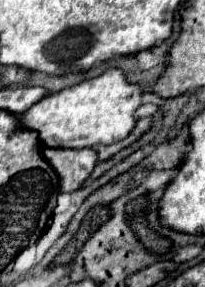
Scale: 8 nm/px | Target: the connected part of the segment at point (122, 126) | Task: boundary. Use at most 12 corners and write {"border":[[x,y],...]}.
{"border":[[121,69],[31,105],[19,123],[43,147],[125,139],[141,87]]}

